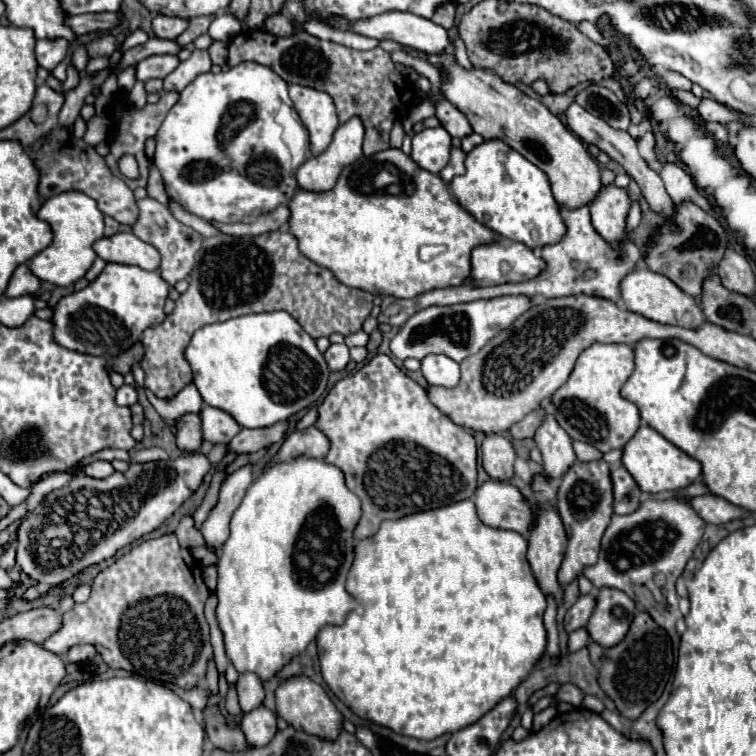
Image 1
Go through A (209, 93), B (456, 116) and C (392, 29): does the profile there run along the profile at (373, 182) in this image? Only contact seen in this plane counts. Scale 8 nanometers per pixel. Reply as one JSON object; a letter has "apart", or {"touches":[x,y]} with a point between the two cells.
{"A":{"touches":[291,196]},"B":"apart","C":"apart"}

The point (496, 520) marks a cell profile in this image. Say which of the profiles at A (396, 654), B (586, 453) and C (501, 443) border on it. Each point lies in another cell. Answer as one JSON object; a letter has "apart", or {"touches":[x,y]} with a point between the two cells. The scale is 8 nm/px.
{"A":{"touches":[493,526]},"B":"apart","C":{"touches":[499,480]}}

